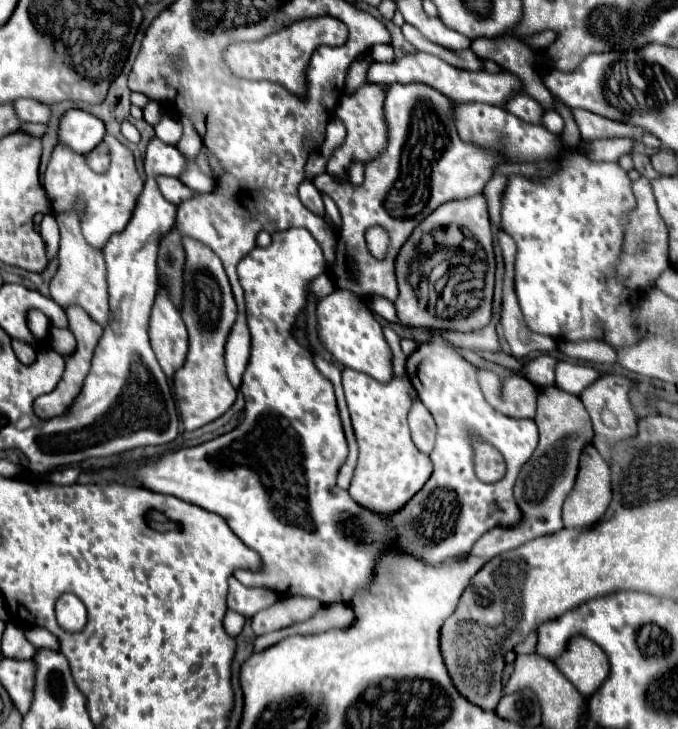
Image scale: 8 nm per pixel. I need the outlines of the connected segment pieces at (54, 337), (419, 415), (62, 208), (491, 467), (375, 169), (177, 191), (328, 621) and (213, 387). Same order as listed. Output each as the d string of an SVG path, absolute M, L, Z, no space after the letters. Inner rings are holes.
M52 328L50 330L50 342L56 352L72 352L76 346L74 334L68 328Z
M422 402L412 404L408 414L408 424L410 424L412 440L418 444L418 448L424 454L430 454L434 448L434 438L436 438L436 422Z
M106 134L106 146L110 150L110 166L104 174L96 174L88 166L84 154L76 154L64 146L54 148L48 168L44 172L44 190L50 198L54 214L72 210L78 198L84 202L80 226L86 242L92 244L94 248L104 248L104 244L108 242L108 236L112 236L112 232L120 232L130 222L138 196L144 190L144 182L138 176L130 148L126 148L112 134Z
M476 440L476 474L484 482L496 482L504 476L504 458L482 440Z
M392 84L384 100L384 124L388 128L388 144L364 166L364 182L360 186L330 174L316 176L312 184L336 202L342 218L342 226L336 232L336 258L332 270L328 270L336 288L348 290L362 300L382 296L394 302L398 296L394 258L404 240L440 204L482 192L492 168L500 164L500 156L462 142L452 120L452 100L426 84ZM372 226L382 226L390 236L390 246L382 260L370 254L364 240L366 230Z
M160 176L158 186L160 186L160 192L164 194L164 198L172 204L182 204L184 200L190 200L190 198L196 198L202 194L202 192L190 190L182 180L170 178L170 176Z
M336 604L332 608L320 608L316 622L304 622L304 634L320 634L332 628L348 628L354 622L354 612L346 604Z
M183 236L182 244L186 250L182 316L190 336L190 350L184 366L174 376L174 392L184 430L190 432L220 418L236 402L236 390L230 384L224 366L224 344L238 312L220 258L208 246L190 237Z

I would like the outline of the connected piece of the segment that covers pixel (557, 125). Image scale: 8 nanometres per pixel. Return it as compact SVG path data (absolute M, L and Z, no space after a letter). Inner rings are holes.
M548 110L548 112L544 114L542 124L544 124L544 128L548 128L548 130L554 132L554 134L560 134L560 132L564 130L564 120L562 120L562 116L560 116L556 110Z

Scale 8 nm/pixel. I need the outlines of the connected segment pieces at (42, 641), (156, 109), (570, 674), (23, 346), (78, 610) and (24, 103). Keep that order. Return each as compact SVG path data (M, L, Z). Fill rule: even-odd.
M34 626L34 628L28 628L26 630L26 636L28 636L28 640L36 646L36 648L54 648L54 650L58 650L58 640L56 640L56 636L54 634L50 634L46 628L38 628L38 626Z
M148 102L148 104L144 106L144 120L146 120L148 124L156 126L156 124L160 122L160 118L162 118L162 106L160 106L158 102Z
M582 636L572 640L556 660L558 668L580 692L596 692L610 672L606 654Z
M12 340L12 348L14 348L14 352L16 352L16 356L18 356L18 360L22 362L22 364L32 364L34 360L36 360L36 354L34 354L34 348L30 346L30 344L26 344L26 342L20 342L20 340Z
M74 594L60 596L60 600L56 602L56 616L58 616L58 624L68 632L82 630L88 620L86 606Z
M26 98L16 100L14 110L22 122L42 122L44 124L50 118L50 108L36 100L26 100Z

